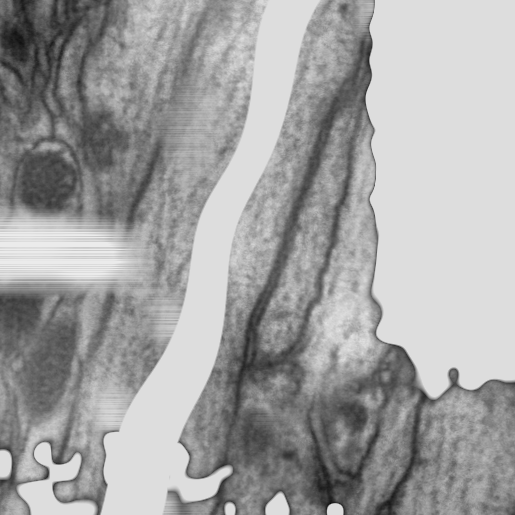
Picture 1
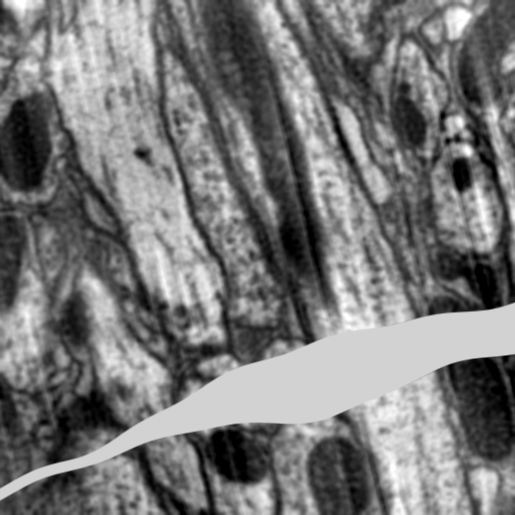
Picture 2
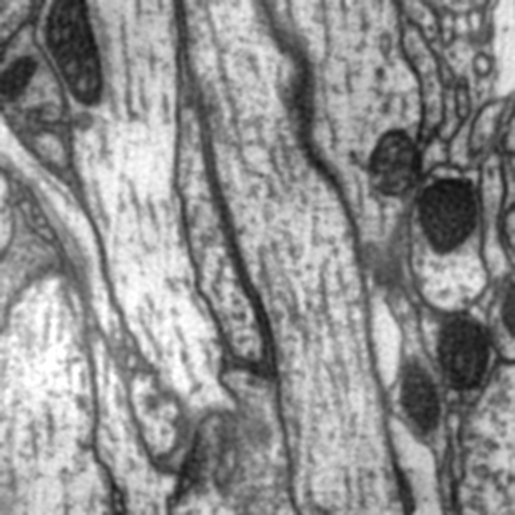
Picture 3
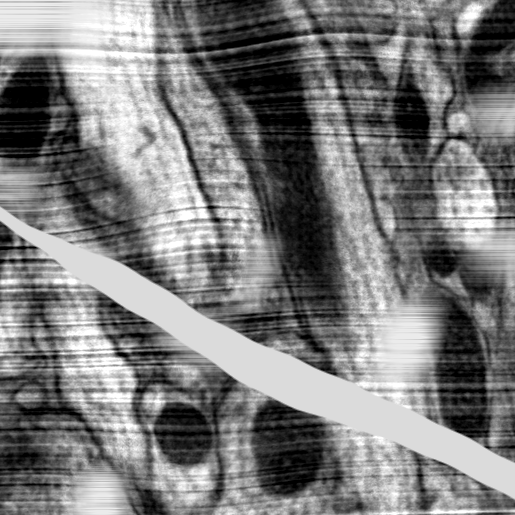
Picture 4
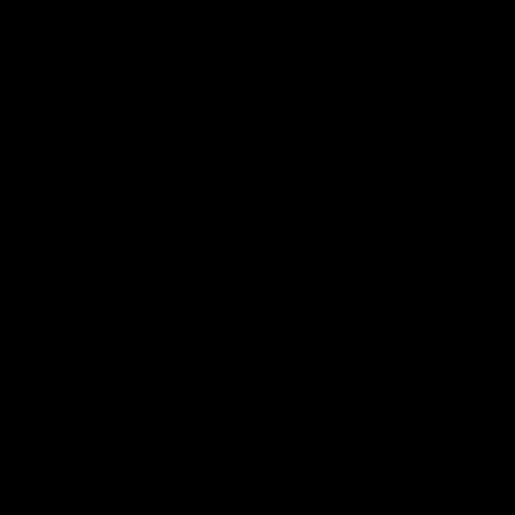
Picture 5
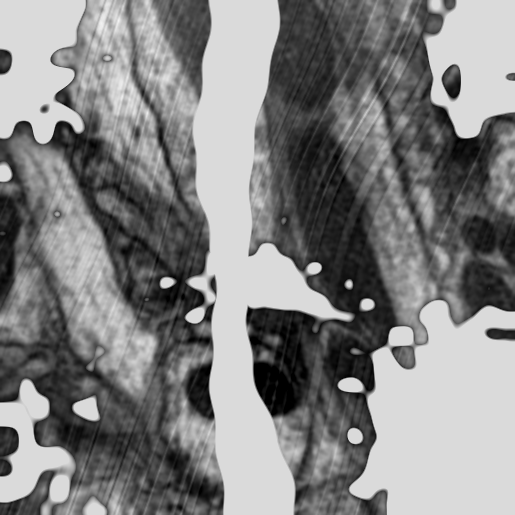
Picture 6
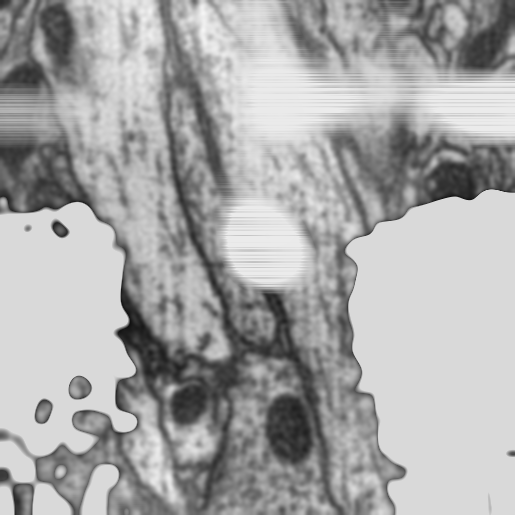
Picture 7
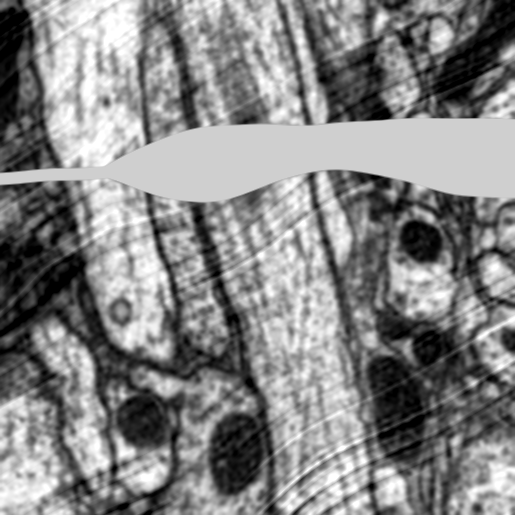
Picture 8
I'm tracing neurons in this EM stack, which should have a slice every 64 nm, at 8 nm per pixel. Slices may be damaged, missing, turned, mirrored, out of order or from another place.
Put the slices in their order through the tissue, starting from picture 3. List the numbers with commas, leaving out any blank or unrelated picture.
3, 1, 7, 8, 2, 4, 6

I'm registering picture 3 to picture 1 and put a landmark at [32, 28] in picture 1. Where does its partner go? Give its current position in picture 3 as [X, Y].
[474, 60]

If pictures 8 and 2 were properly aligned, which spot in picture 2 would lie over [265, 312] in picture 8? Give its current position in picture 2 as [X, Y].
[317, 270]

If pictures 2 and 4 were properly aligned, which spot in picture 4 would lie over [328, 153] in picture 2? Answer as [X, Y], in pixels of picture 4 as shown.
[332, 137]

